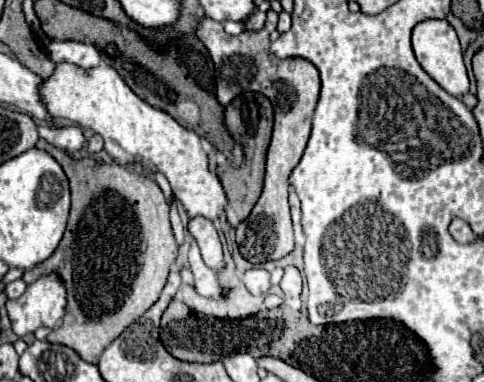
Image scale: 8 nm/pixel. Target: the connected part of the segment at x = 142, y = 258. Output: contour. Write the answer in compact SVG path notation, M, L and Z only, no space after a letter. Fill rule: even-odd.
M105 161L57 163L63 167L71 185L71 215L67 231L55 253L37 267L27 269L21 279L25 283L33 283L53 269L61 273L67 287L67 313L63 317L63 325L51 331L47 339L51 343L61 343L75 349L89 363L97 363L103 349L159 299L169 267L177 257L177 241L169 225L167 199L151 177Z

